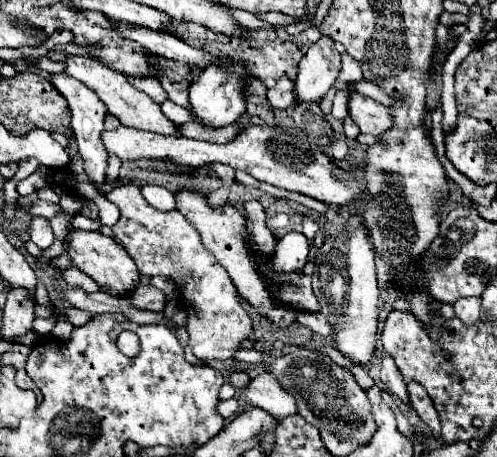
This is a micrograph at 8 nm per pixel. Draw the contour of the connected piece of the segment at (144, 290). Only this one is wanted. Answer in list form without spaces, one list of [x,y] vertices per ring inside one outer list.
[[[140,284],[126,298],[132,302],[132,306],[136,306],[140,310],[162,312],[164,306],[166,306],[166,294],[162,290],[158,290],[156,286],[152,286],[152,284]]]

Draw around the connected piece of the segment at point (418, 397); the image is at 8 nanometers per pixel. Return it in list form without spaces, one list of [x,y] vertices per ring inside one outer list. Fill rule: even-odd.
[[[410,382],[408,384],[408,392],[410,392],[410,404],[412,404],[412,408],[432,428],[434,438],[440,438],[440,418],[438,418],[438,414],[434,410],[434,404],[432,404],[430,396],[426,394],[426,390],[420,384]]]

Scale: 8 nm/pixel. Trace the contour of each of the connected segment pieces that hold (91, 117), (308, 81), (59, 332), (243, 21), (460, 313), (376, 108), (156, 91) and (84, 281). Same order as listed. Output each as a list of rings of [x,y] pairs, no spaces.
[[[60,72],[60,74],[52,74],[50,76],[50,82],[58,88],[58,92],[68,100],[68,106],[70,106],[70,112],[72,112],[72,130],[74,130],[74,136],[76,136],[76,142],[78,142],[78,148],[80,148],[80,156],[84,160],[84,170],[88,174],[88,178],[92,182],[102,182],[106,178],[106,150],[104,150],[104,144],[100,140],[100,134],[104,130],[104,118],[108,114],[104,102],[90,90],[86,88],[80,80]]]
[[[322,36],[316,44],[312,44],[304,58],[300,60],[298,78],[296,78],[296,94],[304,102],[320,100],[336,82],[340,74],[342,62],[340,54],[334,48],[334,40]]]
[[[58,318],[56,326],[54,326],[54,330],[52,330],[52,336],[56,336],[58,340],[68,340],[72,328],[74,328],[74,326],[72,326],[66,318]]]
[[[220,4],[220,6],[224,6],[224,8],[228,8],[228,11],[236,20],[238,20],[239,24],[244,27],[244,28],[249,28],[249,29],[269,29],[275,31],[275,27],[263,20],[258,19],[254,14],[250,12],[246,12],[244,10],[236,9],[236,8],[231,8],[227,7],[226,5]]]
[[[480,298],[456,300],[454,312],[456,312],[456,318],[460,318],[464,326],[474,326],[480,320]]]
[[[362,94],[350,96],[350,116],[360,126],[362,134],[380,136],[392,128],[392,112],[390,108],[366,98]]]
[[[128,78],[134,86],[138,86],[138,90],[146,92],[154,102],[164,102],[168,98],[168,94],[164,92],[162,84],[156,78]]]
[[[78,268],[66,270],[62,278],[64,278],[66,284],[72,286],[72,288],[82,288],[84,292],[100,292],[100,286],[98,286],[90,276],[86,276],[84,272],[80,272]]]

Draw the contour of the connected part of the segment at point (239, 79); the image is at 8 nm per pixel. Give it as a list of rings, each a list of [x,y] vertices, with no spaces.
[[[220,60],[222,64],[226,64],[230,70],[224,70],[224,68],[218,68],[218,66],[208,66],[192,84],[190,84],[190,92],[188,92],[188,100],[190,100],[190,114],[194,114],[198,118],[198,122],[202,126],[210,126],[210,128],[224,128],[228,124],[234,124],[244,108],[246,108],[246,100],[242,98],[242,90],[244,88],[244,80],[246,80],[246,68],[244,66],[238,66],[238,64],[232,64],[232,62],[224,62]]]

